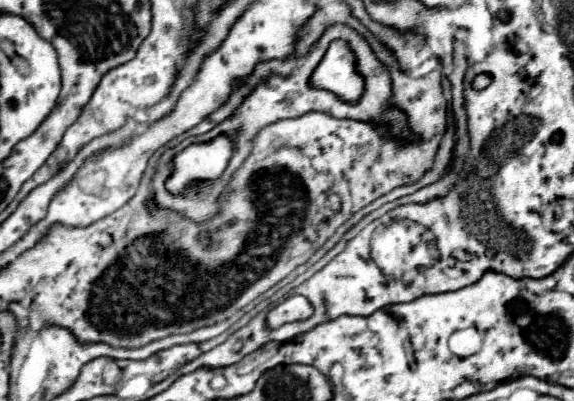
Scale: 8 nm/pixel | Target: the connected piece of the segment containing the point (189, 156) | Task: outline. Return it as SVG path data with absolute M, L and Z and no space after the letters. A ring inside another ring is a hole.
M219 136L209 144L193 144L175 156L175 172L167 180L167 190L177 194L191 180L219 178L233 154L233 144L227 136Z

